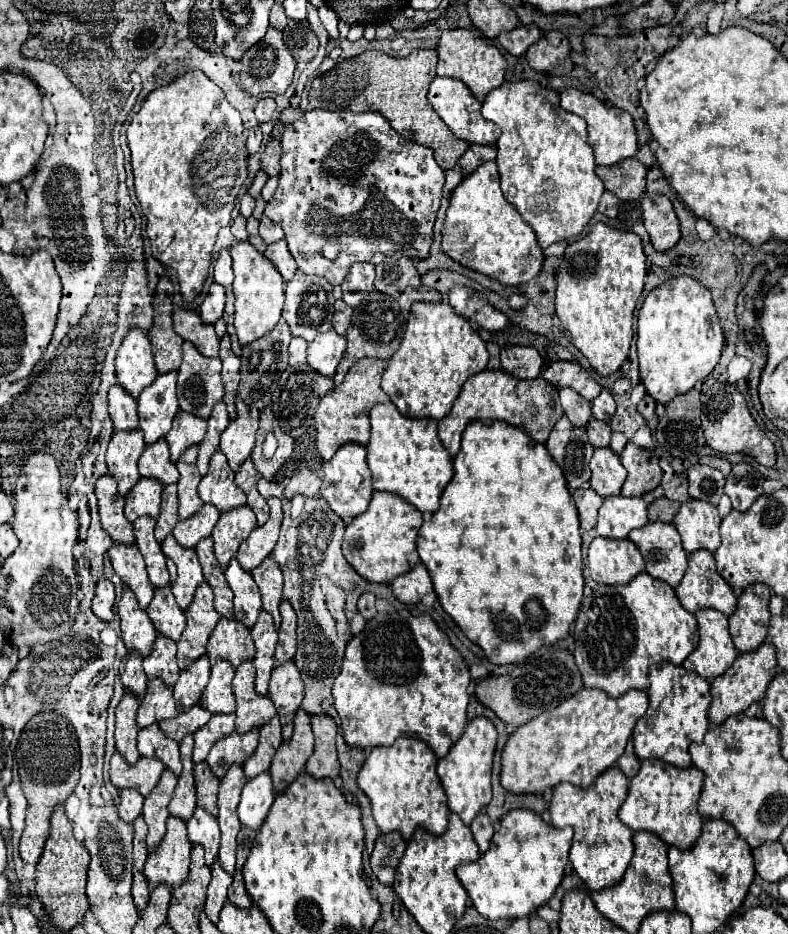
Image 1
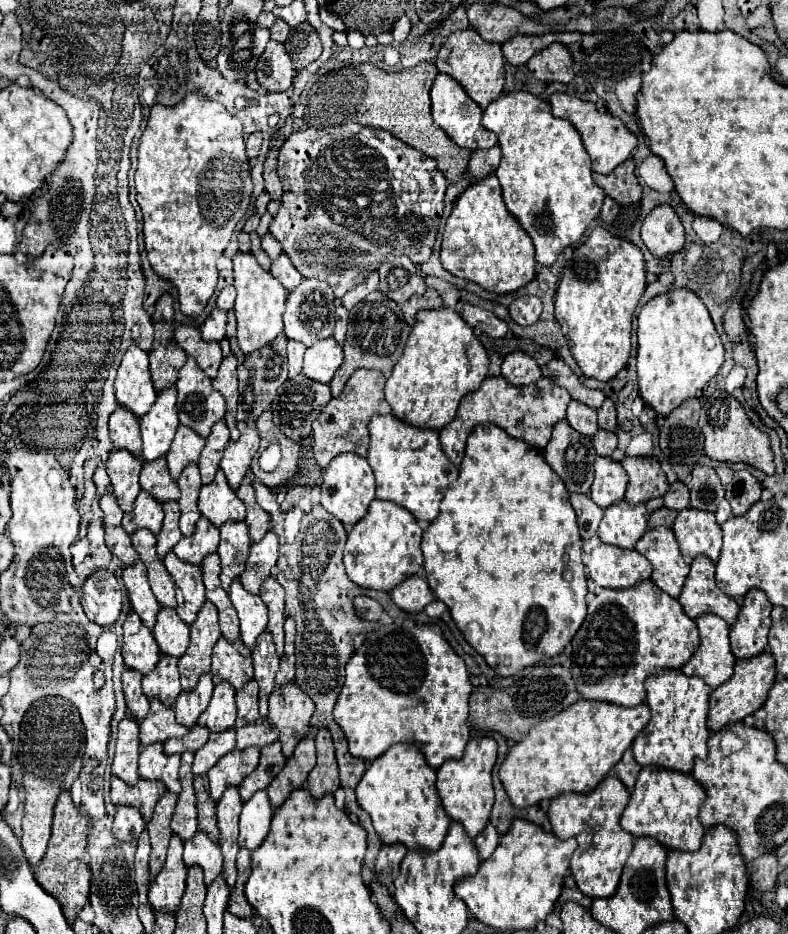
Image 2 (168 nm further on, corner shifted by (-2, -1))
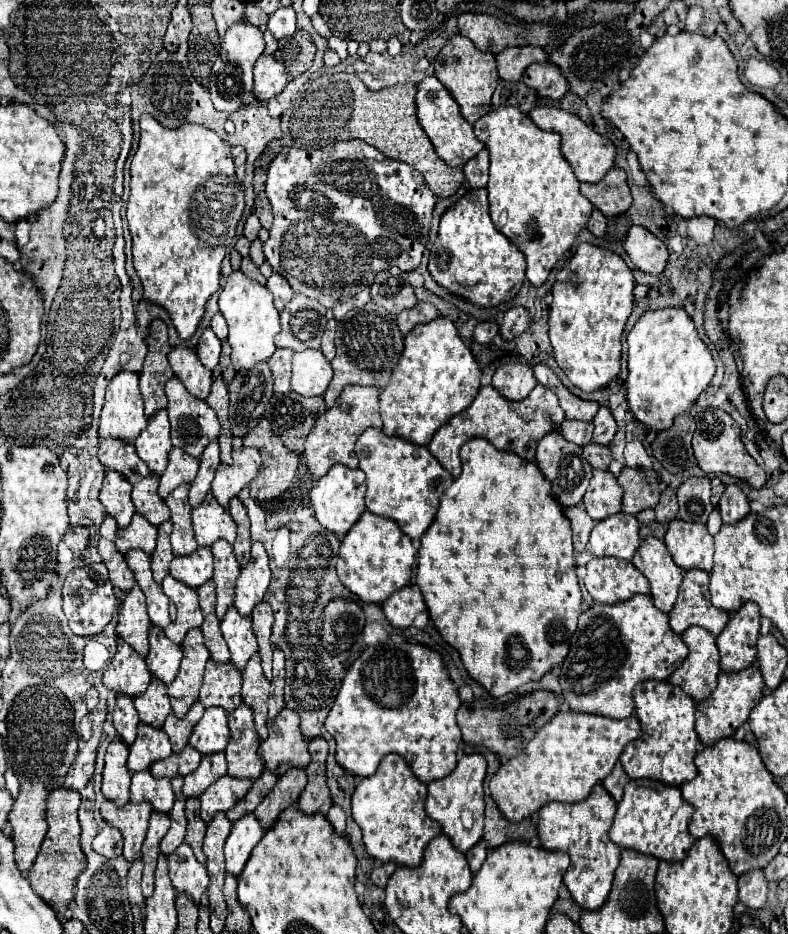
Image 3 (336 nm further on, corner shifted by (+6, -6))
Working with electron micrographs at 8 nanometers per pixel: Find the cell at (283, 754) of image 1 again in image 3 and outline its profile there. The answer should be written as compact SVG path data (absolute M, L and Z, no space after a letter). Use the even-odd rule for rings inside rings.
M288 768L278 778L272 792L254 810L262 828L270 828L284 808L296 804L304 786L306 786L306 770L304 768Z

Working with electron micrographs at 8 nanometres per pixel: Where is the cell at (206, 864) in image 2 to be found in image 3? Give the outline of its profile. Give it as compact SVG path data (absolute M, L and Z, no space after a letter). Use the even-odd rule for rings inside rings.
M184 842L176 852L168 856L168 870L170 870L170 880L172 886L178 892L188 892L194 902L200 902L202 892L208 888L208 870L206 864L200 864L192 852L192 848Z

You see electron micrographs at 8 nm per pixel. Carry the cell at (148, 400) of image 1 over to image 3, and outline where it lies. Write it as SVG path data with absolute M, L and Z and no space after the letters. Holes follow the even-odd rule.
M158 410L148 418L148 426L134 440L138 456L148 464L148 468L156 474L162 474L168 464L168 452L172 448L170 440L170 424L166 410Z

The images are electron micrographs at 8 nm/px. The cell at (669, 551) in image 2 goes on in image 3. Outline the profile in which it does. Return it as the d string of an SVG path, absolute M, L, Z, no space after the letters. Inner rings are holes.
M648 536L638 546L632 564L650 580L650 594L656 608L670 612L676 602L684 570L674 564L666 544L654 536Z

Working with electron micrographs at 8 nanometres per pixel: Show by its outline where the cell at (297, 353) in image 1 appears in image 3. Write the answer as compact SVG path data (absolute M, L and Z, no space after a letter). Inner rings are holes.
M276 348L272 358L268 360L272 374L274 374L274 392L284 394L290 390L290 376L292 376L292 350L290 348Z

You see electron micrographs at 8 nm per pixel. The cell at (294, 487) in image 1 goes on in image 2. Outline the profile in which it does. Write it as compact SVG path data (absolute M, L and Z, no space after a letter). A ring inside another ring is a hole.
M292 487L288 491L288 495L280 505L283 512L287 512L292 507L300 507L304 513L308 513L312 509L310 505L310 487Z

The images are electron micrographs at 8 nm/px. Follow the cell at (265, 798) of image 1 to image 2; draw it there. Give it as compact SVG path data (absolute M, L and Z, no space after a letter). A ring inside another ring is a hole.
M258 791L242 807L238 845L246 847L250 851L260 847L270 831L270 821L272 821L272 807L270 807L268 795L266 795L266 791Z

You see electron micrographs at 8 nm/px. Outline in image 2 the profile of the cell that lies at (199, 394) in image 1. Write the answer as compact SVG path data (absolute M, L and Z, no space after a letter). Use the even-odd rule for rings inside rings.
M192 357L178 371L178 411L180 425L190 427L200 437L208 437L212 425L224 419L226 403L224 397L212 387L212 379L196 365Z

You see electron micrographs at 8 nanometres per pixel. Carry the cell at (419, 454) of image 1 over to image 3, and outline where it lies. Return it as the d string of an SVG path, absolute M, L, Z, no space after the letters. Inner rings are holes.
M368 428L358 436L354 454L366 475L367 510L394 520L410 538L420 538L434 520L442 492L452 484L446 468L442 468L426 446L412 444L400 436L386 436L380 428Z

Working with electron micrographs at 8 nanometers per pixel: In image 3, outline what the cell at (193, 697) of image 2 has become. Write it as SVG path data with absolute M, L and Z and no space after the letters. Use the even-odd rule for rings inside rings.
M196 700L184 718L178 718L174 714L170 714L166 718L166 722L164 722L162 728L170 736L170 742L172 742L172 750L174 752L180 752L188 744L188 736L192 734L192 728L202 718L202 714L204 714L204 706Z

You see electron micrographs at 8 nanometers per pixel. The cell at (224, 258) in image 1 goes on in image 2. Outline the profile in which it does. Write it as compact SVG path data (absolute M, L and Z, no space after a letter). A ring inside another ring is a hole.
M228 285L228 287L220 293L220 297L218 297L218 301L216 301L216 307L218 307L218 309L224 309L224 311L232 311L232 309L234 309L234 295L236 295L234 287Z

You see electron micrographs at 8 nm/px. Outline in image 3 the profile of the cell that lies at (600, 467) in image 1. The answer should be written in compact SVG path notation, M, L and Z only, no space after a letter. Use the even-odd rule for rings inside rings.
M594 470L588 492L584 496L586 512L592 520L608 518L610 514L620 512L622 504L622 488L612 472L608 470Z

